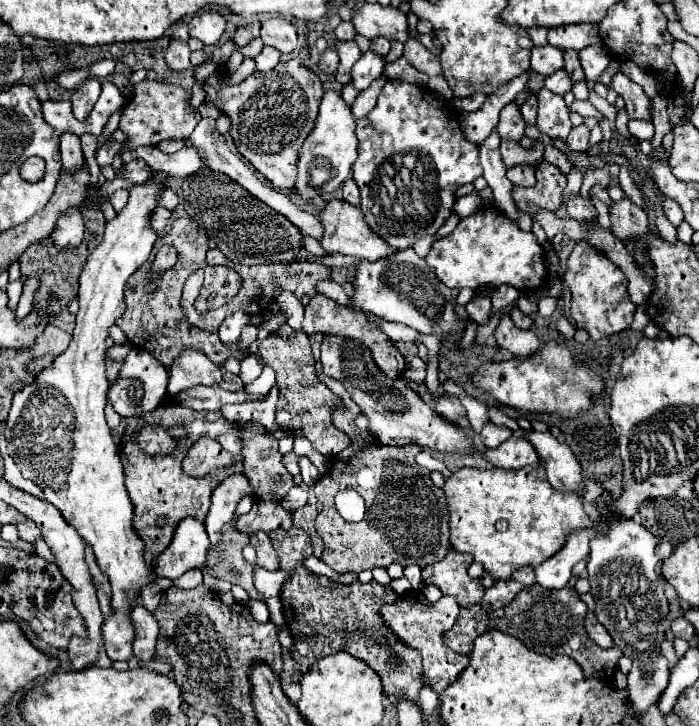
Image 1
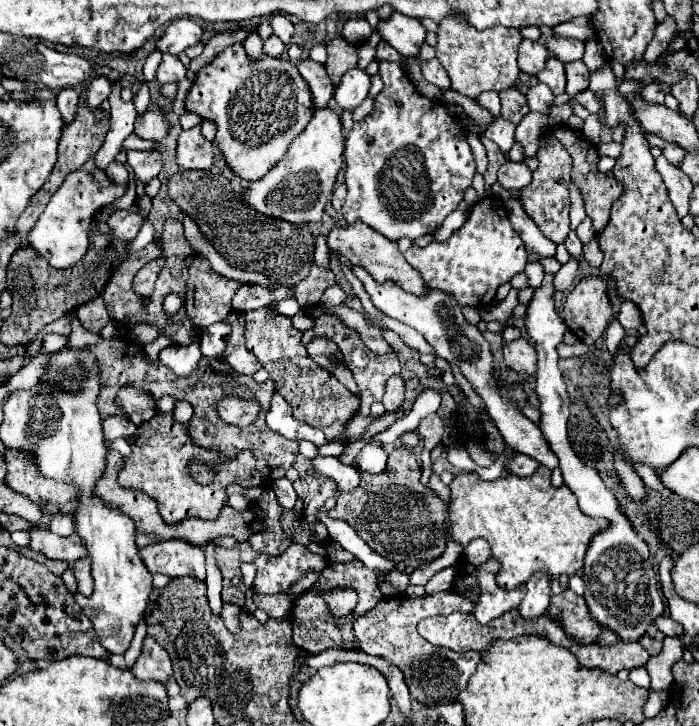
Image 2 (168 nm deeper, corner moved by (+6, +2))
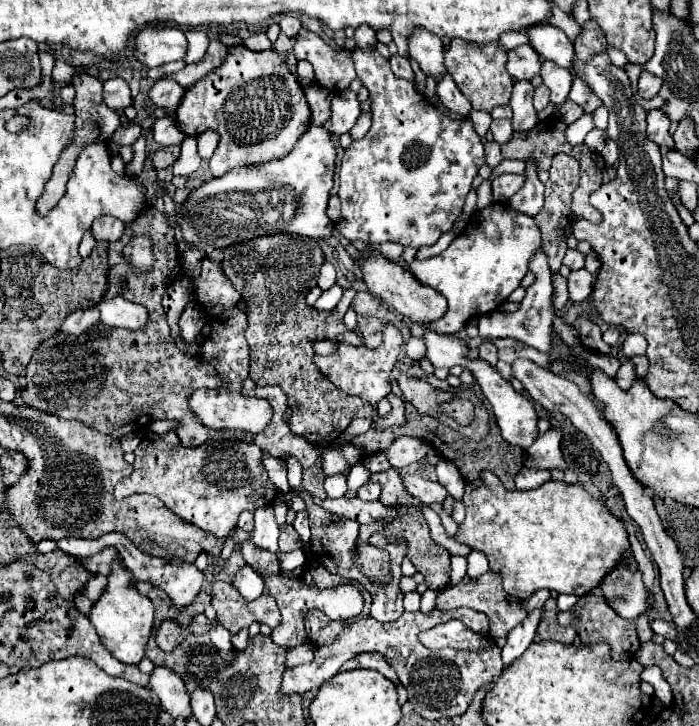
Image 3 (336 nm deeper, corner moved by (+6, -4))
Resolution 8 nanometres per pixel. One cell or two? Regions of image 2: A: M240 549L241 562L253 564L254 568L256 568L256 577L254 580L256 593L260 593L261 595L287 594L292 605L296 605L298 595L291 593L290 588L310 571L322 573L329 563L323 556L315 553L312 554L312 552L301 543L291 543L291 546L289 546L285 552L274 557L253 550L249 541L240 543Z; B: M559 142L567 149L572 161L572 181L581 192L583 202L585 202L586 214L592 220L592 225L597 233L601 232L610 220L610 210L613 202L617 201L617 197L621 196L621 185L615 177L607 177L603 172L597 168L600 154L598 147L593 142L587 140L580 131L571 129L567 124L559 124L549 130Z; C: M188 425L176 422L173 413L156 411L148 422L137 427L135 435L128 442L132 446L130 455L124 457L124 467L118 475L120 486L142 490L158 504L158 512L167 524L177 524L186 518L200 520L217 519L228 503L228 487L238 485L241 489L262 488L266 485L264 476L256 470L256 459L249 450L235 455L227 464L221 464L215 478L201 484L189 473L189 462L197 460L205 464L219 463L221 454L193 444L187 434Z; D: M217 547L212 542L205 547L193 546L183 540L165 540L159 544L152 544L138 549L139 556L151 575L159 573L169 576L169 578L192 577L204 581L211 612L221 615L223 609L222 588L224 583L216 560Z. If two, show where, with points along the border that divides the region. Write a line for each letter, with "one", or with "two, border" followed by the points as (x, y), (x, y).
A: one
B: one
C: one
D: two, border (203, 548), (206, 574), (204, 580)

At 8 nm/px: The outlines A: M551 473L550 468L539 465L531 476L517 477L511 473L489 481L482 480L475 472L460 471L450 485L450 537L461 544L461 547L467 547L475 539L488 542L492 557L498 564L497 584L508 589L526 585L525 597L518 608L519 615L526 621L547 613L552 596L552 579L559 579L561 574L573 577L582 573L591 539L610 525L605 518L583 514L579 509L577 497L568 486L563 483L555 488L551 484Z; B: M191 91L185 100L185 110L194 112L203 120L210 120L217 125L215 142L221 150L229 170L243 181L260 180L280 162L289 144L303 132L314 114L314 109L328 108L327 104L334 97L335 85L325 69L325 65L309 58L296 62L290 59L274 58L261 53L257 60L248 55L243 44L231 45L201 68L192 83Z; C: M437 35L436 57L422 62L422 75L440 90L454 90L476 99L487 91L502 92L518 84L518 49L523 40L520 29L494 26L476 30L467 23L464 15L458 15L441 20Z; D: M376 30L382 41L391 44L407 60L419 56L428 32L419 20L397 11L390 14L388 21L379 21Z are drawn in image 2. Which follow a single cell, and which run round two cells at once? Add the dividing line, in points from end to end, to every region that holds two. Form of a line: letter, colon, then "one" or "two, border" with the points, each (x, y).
A: two, border (552, 578), (547, 573), (537, 571), (526, 584)
B: two, border (295, 62), (300, 75), (310, 90), (314, 108)
C: two, border (436, 57), (448, 75), (450, 88)
D: one

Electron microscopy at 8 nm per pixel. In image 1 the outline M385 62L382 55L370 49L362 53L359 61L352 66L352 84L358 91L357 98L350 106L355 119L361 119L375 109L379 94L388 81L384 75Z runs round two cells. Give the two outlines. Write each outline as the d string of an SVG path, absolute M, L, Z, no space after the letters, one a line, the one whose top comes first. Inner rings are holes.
M371 49L362 53L351 71L352 84L358 93L367 89L380 75L384 75L385 62L382 55L375 54Z
M380 75L374 82L371 82L371 85L367 89L358 93L353 105L350 106L355 119L361 119L366 114L369 114L371 110L375 109L379 94L387 81L387 76Z

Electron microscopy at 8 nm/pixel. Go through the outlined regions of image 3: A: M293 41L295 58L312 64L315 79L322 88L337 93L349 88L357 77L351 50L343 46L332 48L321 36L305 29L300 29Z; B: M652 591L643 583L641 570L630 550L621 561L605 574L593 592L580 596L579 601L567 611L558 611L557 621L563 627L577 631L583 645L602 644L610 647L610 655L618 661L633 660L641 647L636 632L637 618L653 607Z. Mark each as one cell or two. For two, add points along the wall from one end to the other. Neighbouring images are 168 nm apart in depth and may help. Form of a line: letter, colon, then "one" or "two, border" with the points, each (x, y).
A: one
B: two, border (593, 591), (597, 592), (620, 617), (634, 621)

